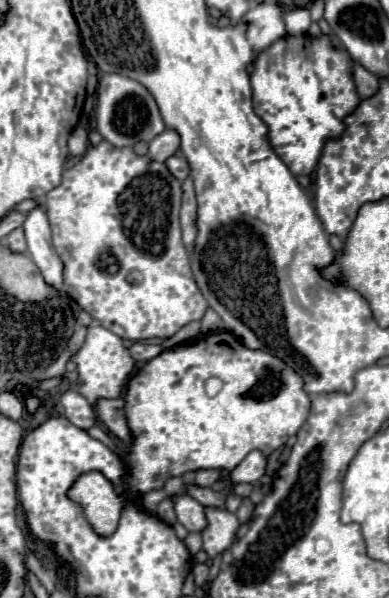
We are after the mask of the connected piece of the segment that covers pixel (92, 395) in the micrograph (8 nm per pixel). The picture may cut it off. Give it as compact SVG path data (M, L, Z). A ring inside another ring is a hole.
M92 324L88 328L88 336L84 346L72 356L72 360L78 364L78 380L72 384L72 390L80 392L92 406L98 398L118 398L124 392L124 386L128 378L132 376L136 362L130 358L130 352L126 350L120 336L112 334L108 328Z

